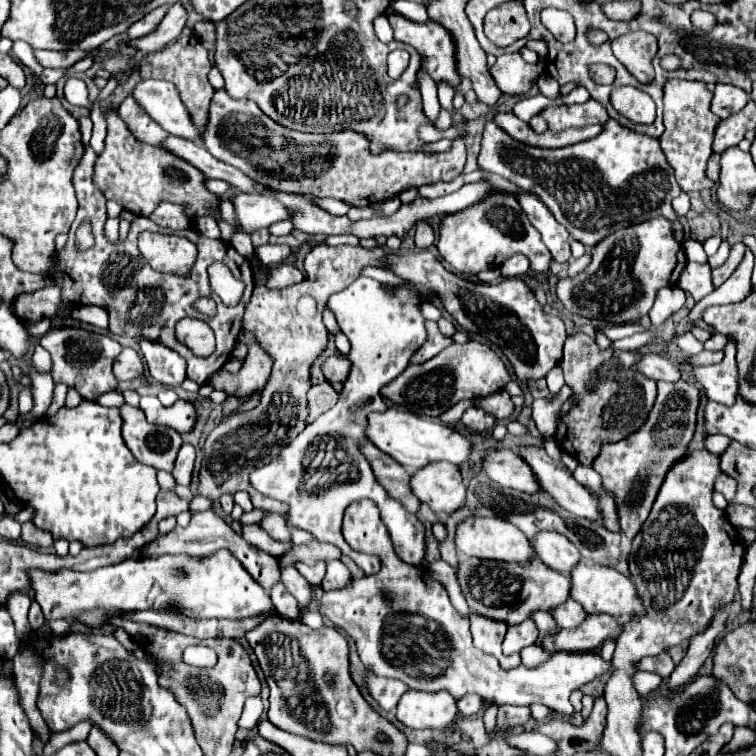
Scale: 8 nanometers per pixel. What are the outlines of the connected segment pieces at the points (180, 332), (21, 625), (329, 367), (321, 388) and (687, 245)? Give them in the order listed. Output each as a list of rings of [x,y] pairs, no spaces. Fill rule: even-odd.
[[[183,318],[177,324],[177,338],[199,357],[208,358],[213,352],[213,330],[197,318]]]
[[[21,592],[11,594],[6,602],[6,608],[11,614],[17,636],[20,640],[24,640],[25,636],[28,636],[32,631],[28,621],[29,604],[31,604],[29,596],[21,594]]]
[[[329,356],[323,366],[323,376],[329,380],[329,382],[343,382],[345,380],[345,374],[349,374],[349,364],[345,362],[343,356]]]
[[[321,382],[311,386],[311,390],[307,392],[307,400],[309,400],[307,424],[311,424],[317,416],[321,416],[327,408],[331,408],[337,402],[337,392],[329,382]]]
[[[685,240],[683,242],[683,252],[687,256],[687,260],[691,262],[707,262],[707,254],[703,252],[703,244],[697,240]]]

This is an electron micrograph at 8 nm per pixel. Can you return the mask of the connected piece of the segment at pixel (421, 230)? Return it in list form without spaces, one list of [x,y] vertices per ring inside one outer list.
[[[417,222],[416,223],[416,232],[415,232],[415,245],[420,249],[426,249],[433,244],[435,240],[435,232],[433,228],[427,224],[427,222]]]

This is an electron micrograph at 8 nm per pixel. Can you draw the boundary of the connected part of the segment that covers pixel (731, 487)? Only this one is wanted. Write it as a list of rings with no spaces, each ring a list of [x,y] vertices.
[[[721,474],[717,480],[715,480],[715,490],[721,492],[727,500],[733,498],[735,490],[737,490],[737,482],[733,482],[733,478],[729,478],[727,474]]]

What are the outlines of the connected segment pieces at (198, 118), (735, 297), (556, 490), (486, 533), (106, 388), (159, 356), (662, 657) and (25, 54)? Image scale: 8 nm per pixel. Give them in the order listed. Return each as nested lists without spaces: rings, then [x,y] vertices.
[[[181,34],[177,42],[169,44],[167,48],[163,48],[161,52],[153,52],[145,58],[141,58],[141,64],[139,64],[139,76],[141,78],[159,78],[159,80],[167,80],[167,82],[173,82],[179,90],[179,96],[181,100],[185,102],[185,108],[191,116],[191,122],[197,126],[197,128],[203,128],[205,126],[205,116],[207,116],[207,108],[209,108],[209,102],[211,102],[211,96],[213,96],[213,88],[209,86],[209,80],[207,80],[207,74],[213,66],[209,64],[209,58],[207,58],[207,50],[201,46],[199,38],[193,38],[193,34]]]
[[[747,248],[745,250],[745,256],[741,260],[745,264],[739,264],[737,270],[729,276],[729,280],[723,286],[719,286],[715,292],[711,292],[709,296],[705,296],[703,300],[699,300],[693,306],[693,310],[677,324],[675,336],[683,336],[683,334],[691,332],[691,324],[697,322],[697,320],[701,320],[705,308],[709,308],[713,304],[731,304],[731,302],[739,302],[741,298],[745,298],[751,292],[751,282],[749,280],[751,280],[753,260],[755,260],[755,256],[753,256],[751,248]]]
[[[519,446],[519,454],[533,470],[541,490],[547,492],[563,510],[581,518],[601,520],[597,498],[589,490],[585,490],[561,462],[553,462],[547,456],[545,448]]]
[[[469,516],[455,528],[455,546],[465,556],[475,558],[493,558],[493,560],[515,560],[525,562],[533,556],[533,548],[529,538],[515,528],[511,522],[503,518],[483,518],[483,516]]]
[[[59,328],[41,336],[39,344],[51,354],[53,360],[53,380],[73,386],[85,400],[95,400],[97,396],[111,392],[117,386],[117,380],[111,372],[111,366],[117,358],[117,342],[103,334],[89,334],[83,338],[79,328]]]
[[[139,338],[139,348],[143,352],[143,358],[149,366],[149,374],[165,384],[165,386],[181,386],[185,380],[185,360],[169,350],[167,346],[161,346],[159,342],[149,342],[145,338]]]
[[[661,652],[659,656],[653,656],[653,658],[643,658],[639,662],[639,670],[645,670],[645,672],[655,672],[659,674],[661,678],[669,678],[669,674],[673,672],[675,664],[669,656],[669,652]]]
[[[15,40],[13,46],[11,46],[11,52],[13,52],[25,66],[29,66],[29,68],[35,72],[35,76],[41,74],[43,68],[37,66],[37,60],[33,58],[33,48],[31,48],[29,44],[25,44],[25,42],[21,42],[21,40]]]

